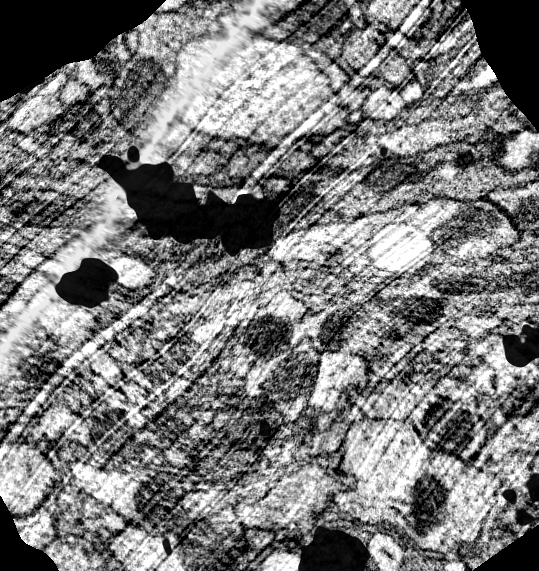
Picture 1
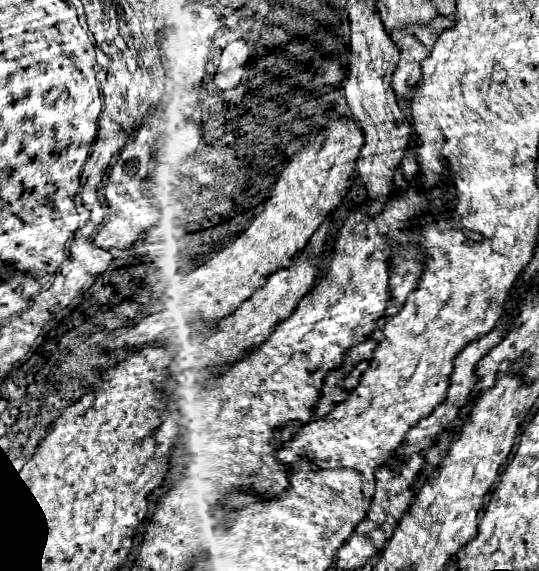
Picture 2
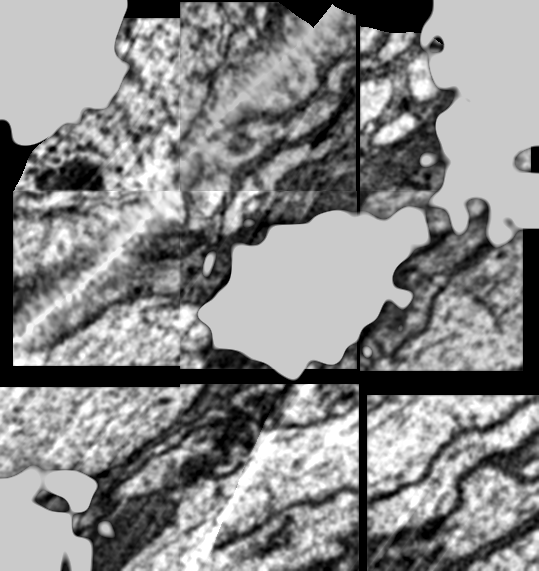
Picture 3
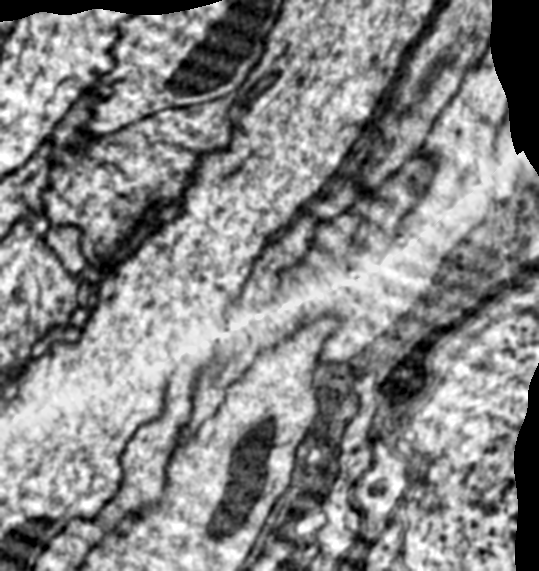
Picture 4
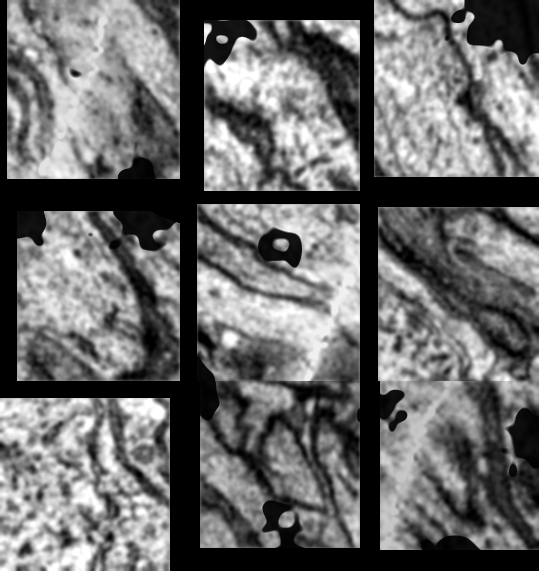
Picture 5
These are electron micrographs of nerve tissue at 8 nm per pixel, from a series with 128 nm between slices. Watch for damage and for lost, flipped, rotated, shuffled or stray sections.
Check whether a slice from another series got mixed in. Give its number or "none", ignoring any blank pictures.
1

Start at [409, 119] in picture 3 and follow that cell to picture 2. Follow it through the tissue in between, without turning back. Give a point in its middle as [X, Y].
[230, 63]

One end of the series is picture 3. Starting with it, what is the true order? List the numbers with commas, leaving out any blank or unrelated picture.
3, 2, 5, 4

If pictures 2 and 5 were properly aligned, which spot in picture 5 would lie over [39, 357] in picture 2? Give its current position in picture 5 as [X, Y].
[422, 264]

